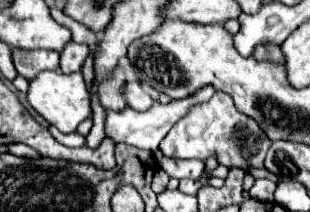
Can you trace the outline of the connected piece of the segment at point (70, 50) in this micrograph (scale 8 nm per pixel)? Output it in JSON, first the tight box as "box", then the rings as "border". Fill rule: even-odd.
{"box":[60,42,90,74],"border":[[[76,42],[66,44],[64,50],[60,52],[60,70],[64,74],[80,72],[80,68],[82,68],[88,52],[90,52],[90,48],[86,44],[76,44]]]}

